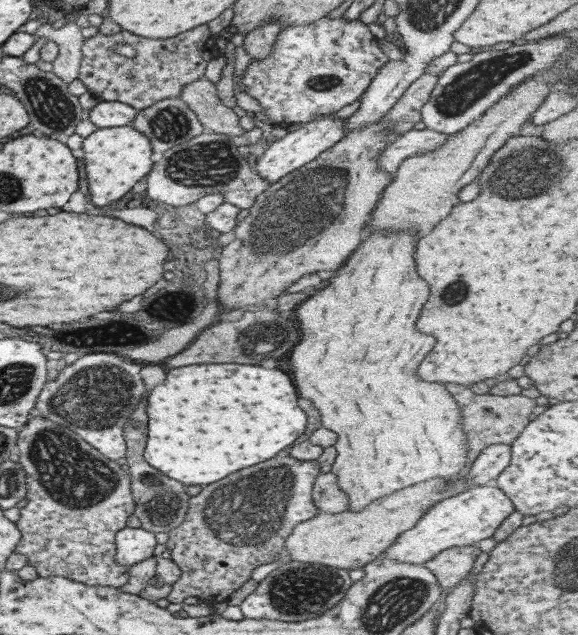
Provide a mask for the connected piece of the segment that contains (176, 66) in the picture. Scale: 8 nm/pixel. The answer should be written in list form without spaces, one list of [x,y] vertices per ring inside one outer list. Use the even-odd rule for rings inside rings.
[[[206,24],[167,39],[142,38],[126,31],[110,36],[97,32],[82,43],[77,78],[87,92],[100,101],[121,102],[140,110],[160,100],[177,97],[189,82],[204,78],[208,62],[220,56],[214,42],[214,36]],[[121,44],[130,45],[136,56],[124,58],[116,54],[116,47]]]

